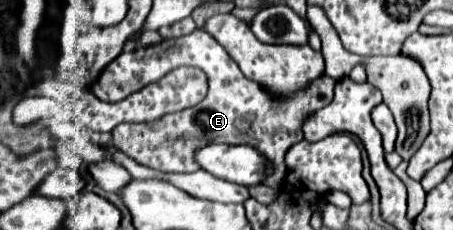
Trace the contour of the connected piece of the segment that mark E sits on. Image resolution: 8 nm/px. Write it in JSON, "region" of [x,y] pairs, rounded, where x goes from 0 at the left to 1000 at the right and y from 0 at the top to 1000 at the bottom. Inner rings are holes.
{"region":[[[430,126],[426,143],[391,170],[364,170],[333,204],[307,204],[298,222],[267,230],[227,300],[227,317],[219,317],[201,396],[225,439],[258,443],[318,374],[347,357],[369,326],[369,309],[391,300],[395,283],[426,283],[453,309],[461,343],[457,422],[444,448],[435,448],[430,474],[404,474],[400,491],[360,500],[355,517],[342,517],[333,535],[258,543],[258,561],[245,578],[254,587],[254,639],[289,691],[298,691],[302,709],[325,717],[333,735],[364,752],[417,752],[439,735],[430,665],[461,622],[558,630],[563,648],[576,648],[585,683],[603,683],[603,700],[611,700],[611,752],[603,752],[603,770],[594,770],[585,804],[620,822],[634,752],[625,683],[638,630],[669,604],[664,543],[673,526],[673,500],[726,457],[726,439],[735,430],[740,352],[722,326],[709,326],[664,404],[611,430],[594,396],[585,396],[567,352],[545,343],[532,317],[528,283],[506,248],[506,230],[497,230],[497,213],[453,126]],[[285,578],[289,596],[302,596],[307,622],[285,622]],[[373,604],[382,604],[382,622],[369,622]]]}

